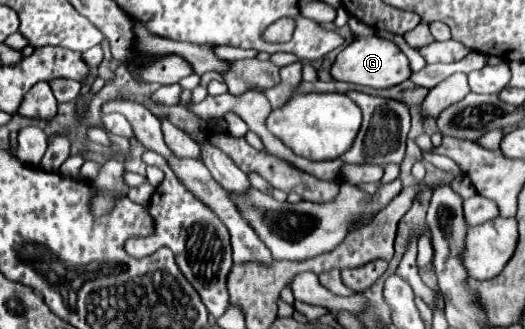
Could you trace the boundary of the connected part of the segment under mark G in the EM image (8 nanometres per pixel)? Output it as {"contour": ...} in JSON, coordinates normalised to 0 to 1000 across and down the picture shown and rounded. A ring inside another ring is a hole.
{"contour":[[[667,58],[667,70],[670,70],[674,100],[682,106],[682,119],[644,161],[644,173],[632,198],[632,216],[629,216],[632,240],[682,252],[682,258],[701,258],[701,264],[712,264],[712,271],[735,271],[743,258],[758,258],[758,252],[773,246],[785,228],[773,167],[747,125],[735,125],[735,119],[720,112],[709,94],[709,82],[701,82],[686,64]]]}

